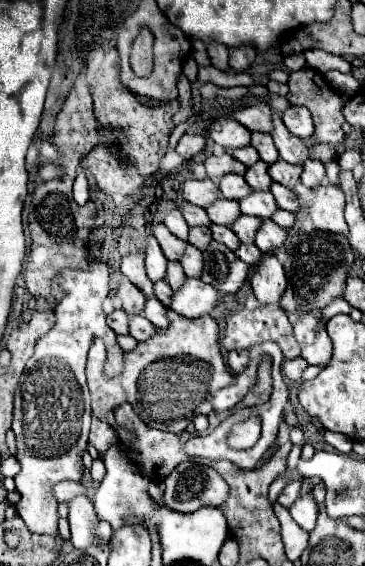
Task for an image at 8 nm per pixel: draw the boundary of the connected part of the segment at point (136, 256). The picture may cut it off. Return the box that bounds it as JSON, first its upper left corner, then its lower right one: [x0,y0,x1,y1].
[120,251,154,297]

